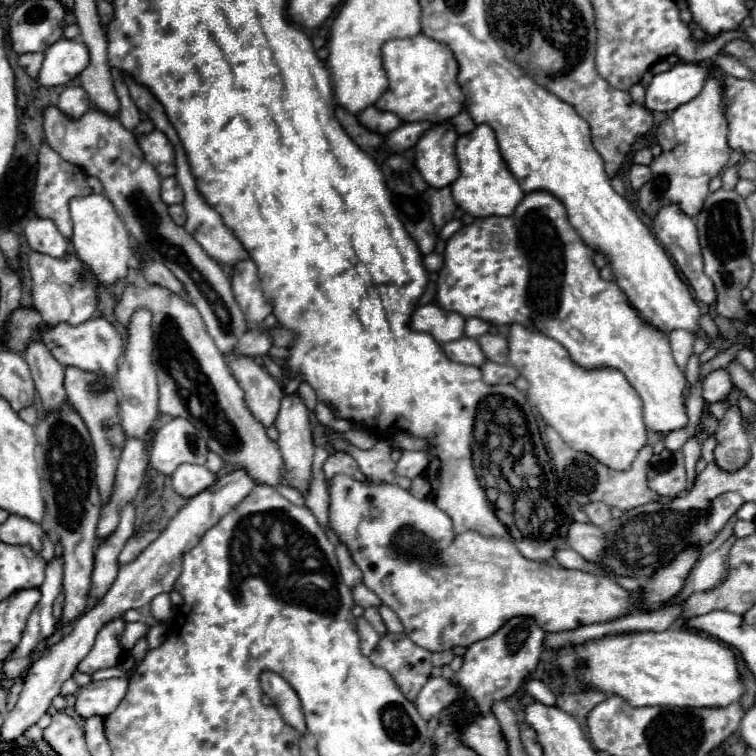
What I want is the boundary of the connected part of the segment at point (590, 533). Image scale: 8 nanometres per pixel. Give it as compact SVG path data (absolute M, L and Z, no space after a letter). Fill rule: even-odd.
M570 522L566 544L590 562L600 560L600 552L604 552L604 530L596 528L594 524Z

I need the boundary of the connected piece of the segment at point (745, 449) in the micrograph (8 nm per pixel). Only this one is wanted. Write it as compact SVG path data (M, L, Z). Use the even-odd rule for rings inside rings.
M732 388L728 396L728 412L718 422L718 430L716 430L718 444L714 456L716 456L716 464L726 472L742 468L742 464L748 462L750 458L752 440L746 434L746 422L738 408L740 396L742 396L740 390Z

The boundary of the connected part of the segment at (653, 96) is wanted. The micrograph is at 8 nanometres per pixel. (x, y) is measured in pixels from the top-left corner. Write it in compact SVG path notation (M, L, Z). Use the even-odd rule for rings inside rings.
M678 62L670 70L656 74L646 88L644 106L650 112L672 112L702 90L710 70L696 62Z

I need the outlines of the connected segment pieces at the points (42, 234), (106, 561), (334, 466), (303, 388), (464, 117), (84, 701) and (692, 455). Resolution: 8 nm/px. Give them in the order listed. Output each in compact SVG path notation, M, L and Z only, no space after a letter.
M32 218L24 228L26 242L32 250L50 256L64 256L68 252L68 240L60 234L50 218Z
M128 504L120 514L120 524L112 536L108 536L104 542L96 548L94 558L94 572L92 572L92 590L90 594L96 598L102 598L118 574L118 554L124 548L124 544L134 534L134 506Z
M344 450L332 452L332 454L328 456L328 460L324 462L322 470L324 470L324 476L326 476L326 486L332 486L332 480L334 480L334 476L338 476L338 474L350 476L350 478L354 478L354 480L358 480L358 482L368 482L366 476L360 472L356 460L354 460L348 452L344 452Z
M303 382L300 384L297 392L300 394L300 396L302 396L307 408L314 410L318 401L313 388L308 383Z
M460 112L458 116L454 116L454 118L452 118L452 124L456 124L456 130L458 130L458 134L472 132L472 128L476 128L476 124L472 122L472 118L470 118L466 112Z
M112 678L112 680L98 680L82 686L76 692L74 710L82 718L90 716L108 716L116 704L124 698L128 688L126 678Z
M698 436L690 438L684 446L682 446L682 454L684 454L684 460L686 460L686 474L688 474L688 480L692 482L694 476L696 476L696 462L700 458L700 450L702 450L702 442L698 440Z

